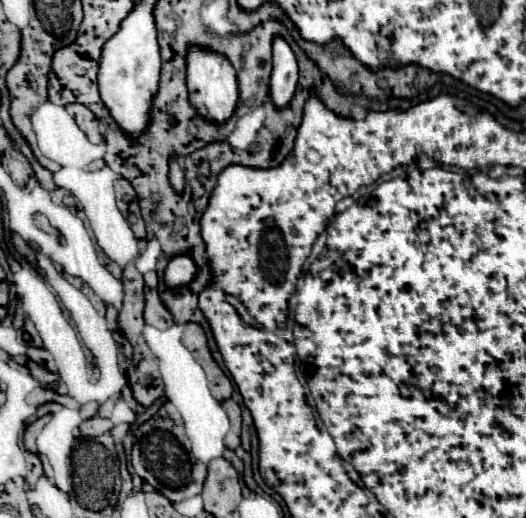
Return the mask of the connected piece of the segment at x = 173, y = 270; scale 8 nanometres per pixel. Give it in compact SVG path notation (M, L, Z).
M181 253L179 257L173 257L165 269L165 285L169 289L179 289L179 285L189 285L195 275L199 273L199 267L195 261L191 261L189 253Z

